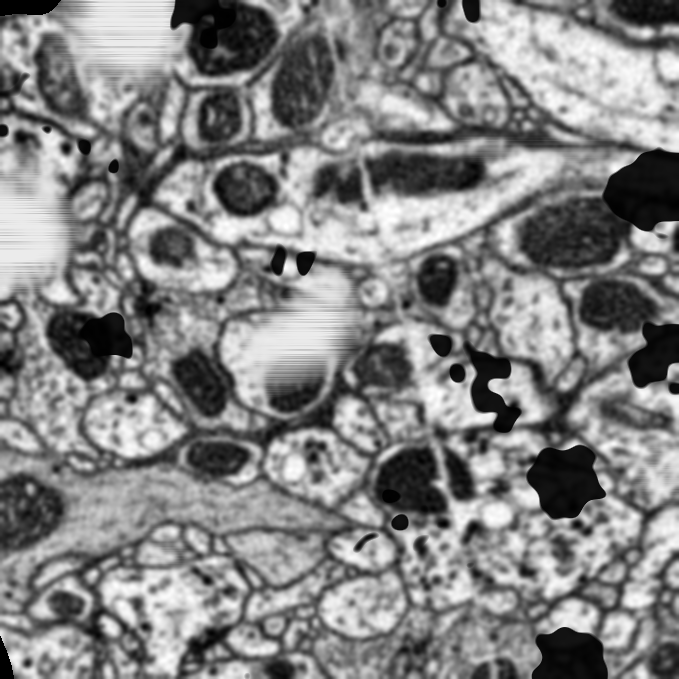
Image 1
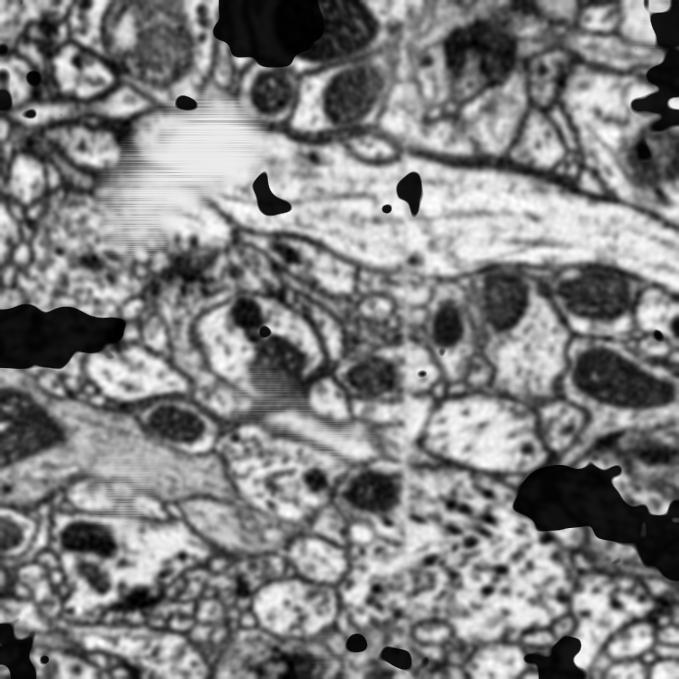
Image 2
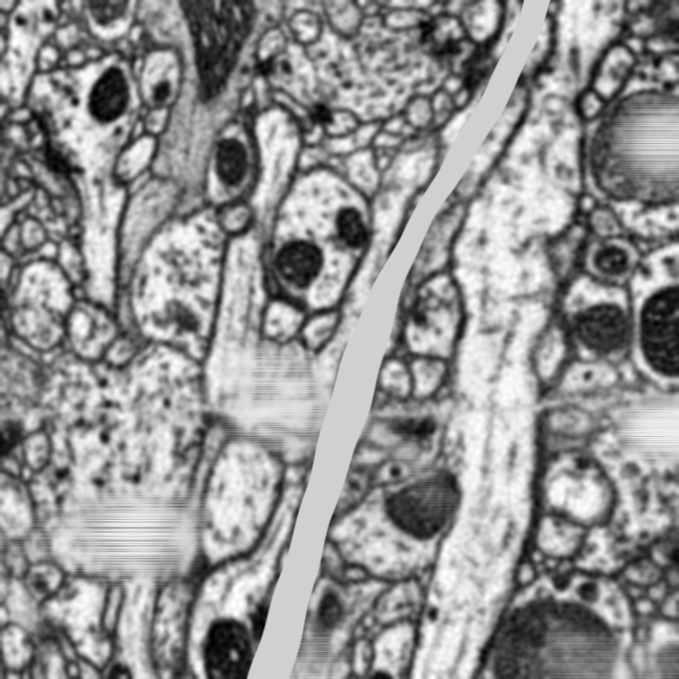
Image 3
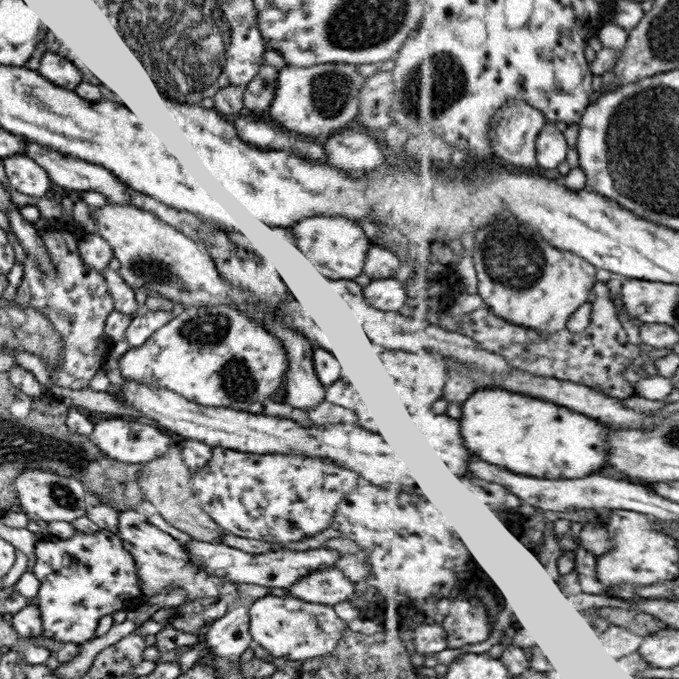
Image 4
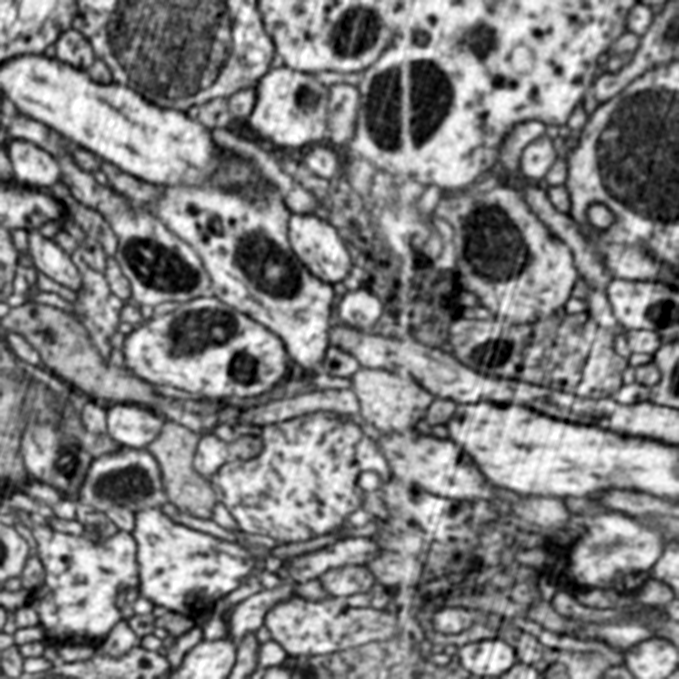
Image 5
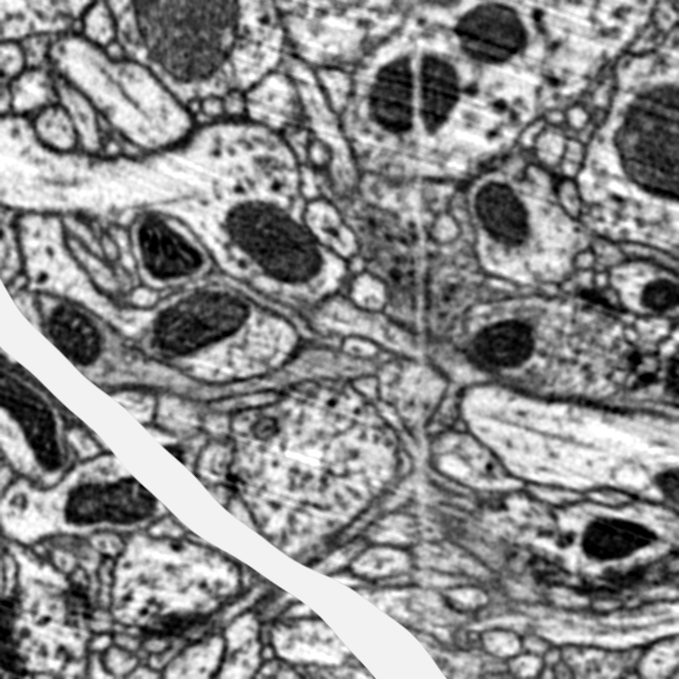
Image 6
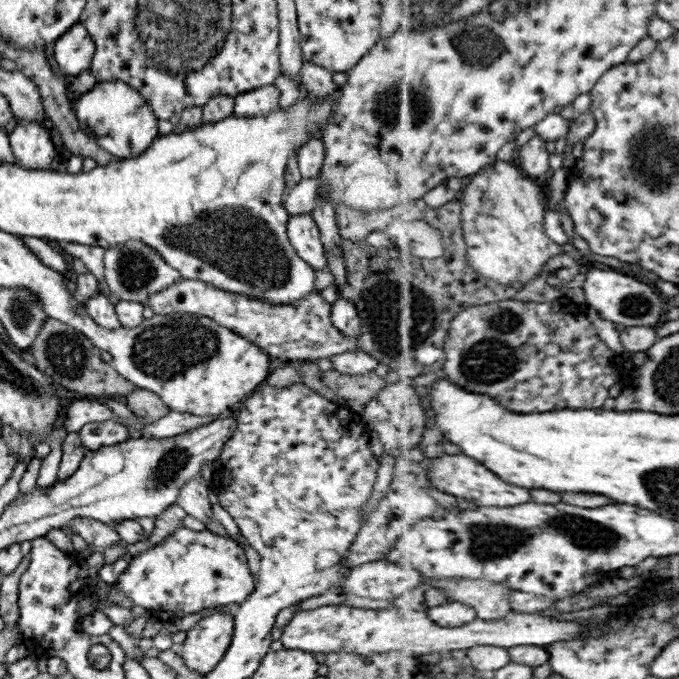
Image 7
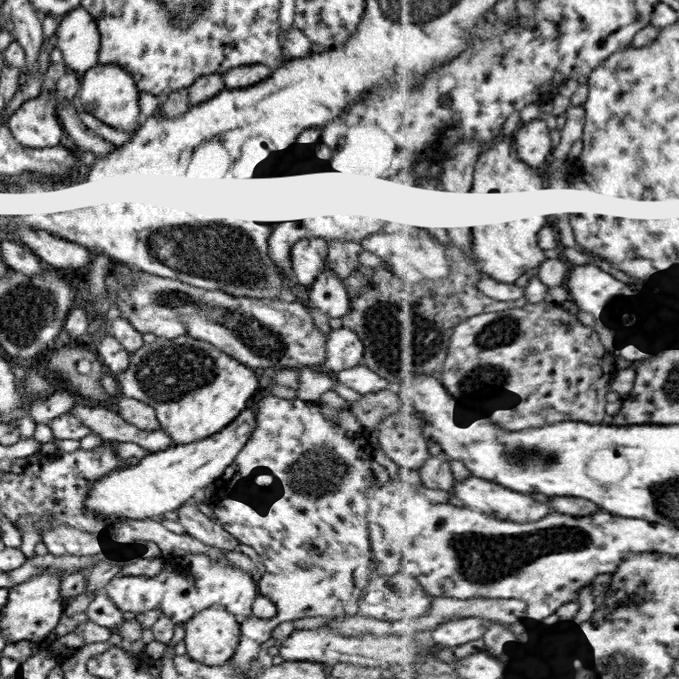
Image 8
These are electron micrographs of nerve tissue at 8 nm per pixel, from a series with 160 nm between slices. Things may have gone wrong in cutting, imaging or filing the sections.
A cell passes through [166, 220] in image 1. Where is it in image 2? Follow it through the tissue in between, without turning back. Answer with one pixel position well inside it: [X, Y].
[187, 221]

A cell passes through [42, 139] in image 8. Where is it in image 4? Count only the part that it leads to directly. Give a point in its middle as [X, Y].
[24, 176]

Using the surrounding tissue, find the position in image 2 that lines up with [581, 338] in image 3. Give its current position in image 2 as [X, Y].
[341, 121]

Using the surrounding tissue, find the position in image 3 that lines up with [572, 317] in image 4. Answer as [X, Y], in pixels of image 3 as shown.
[379, 564]

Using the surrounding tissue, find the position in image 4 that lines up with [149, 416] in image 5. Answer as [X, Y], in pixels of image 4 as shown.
[131, 430]

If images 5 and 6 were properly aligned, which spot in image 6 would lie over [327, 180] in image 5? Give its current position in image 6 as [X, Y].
[337, 170]

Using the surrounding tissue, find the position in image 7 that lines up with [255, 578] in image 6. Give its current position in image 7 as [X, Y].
[264, 569]

